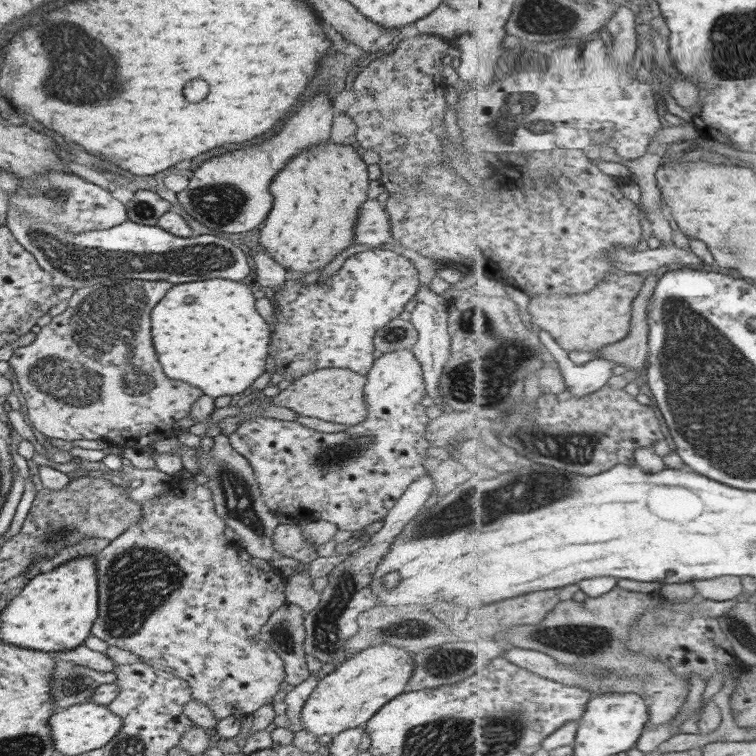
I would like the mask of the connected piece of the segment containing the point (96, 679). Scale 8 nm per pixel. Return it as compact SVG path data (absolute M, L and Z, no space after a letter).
M57 659L48 682L53 708L55 711L61 711L75 704L90 702L90 696L96 686L113 683L114 680L111 671L98 671L68 660Z

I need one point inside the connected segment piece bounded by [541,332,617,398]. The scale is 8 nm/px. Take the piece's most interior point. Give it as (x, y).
(583, 380)

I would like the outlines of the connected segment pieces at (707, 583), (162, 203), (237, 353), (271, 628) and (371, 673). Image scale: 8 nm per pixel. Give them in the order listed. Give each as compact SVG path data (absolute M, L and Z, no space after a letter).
M721 576L707 580L694 580L691 584L697 590L696 596L717 602L742 598L744 592L740 577Z
M135 190L126 208L126 220L144 226L154 226L157 218L170 210L169 201L149 190Z
M212 278L204 281L184 282L172 288L153 306L151 318L151 340L157 354L157 362L163 374L171 380L183 380L201 390L211 398L239 394L265 370L269 328L263 318L255 312L254 288L247 288L249 281L231 281Z
M282 604L258 632L284 664L284 685L295 686L308 677L304 653L304 614L293 604Z
M390 644L370 646L350 655L331 673L319 679L305 699L298 716L302 730L317 737L325 734L333 736L366 724L385 702L405 692L413 668L413 655L413 652Z

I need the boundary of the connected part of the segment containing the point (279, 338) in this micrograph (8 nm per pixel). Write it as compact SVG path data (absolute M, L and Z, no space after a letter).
M377 247L349 256L323 284L318 281L301 284L299 280L303 273L286 270L285 284L271 296L271 302L267 302L273 306L275 318L269 344L269 360L273 362L271 365L275 373L281 374L285 380L294 380L315 370L335 368L365 376L374 362L370 356L374 350L373 335L386 322L397 318L405 304L414 298L420 287L418 275L418 270L409 260L391 250Z

